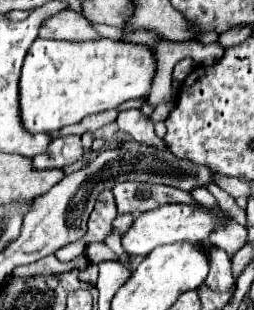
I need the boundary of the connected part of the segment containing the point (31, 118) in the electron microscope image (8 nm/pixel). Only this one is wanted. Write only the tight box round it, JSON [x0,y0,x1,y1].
[20,38,156,132]

